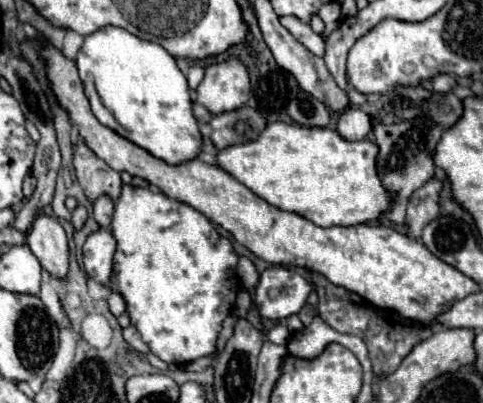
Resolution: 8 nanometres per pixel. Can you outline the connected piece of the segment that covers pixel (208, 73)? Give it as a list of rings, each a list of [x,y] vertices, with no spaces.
[[[229,58],[227,62],[213,64],[205,70],[203,82],[197,86],[197,102],[203,104],[211,114],[223,114],[239,110],[249,98],[249,74],[245,66]]]

